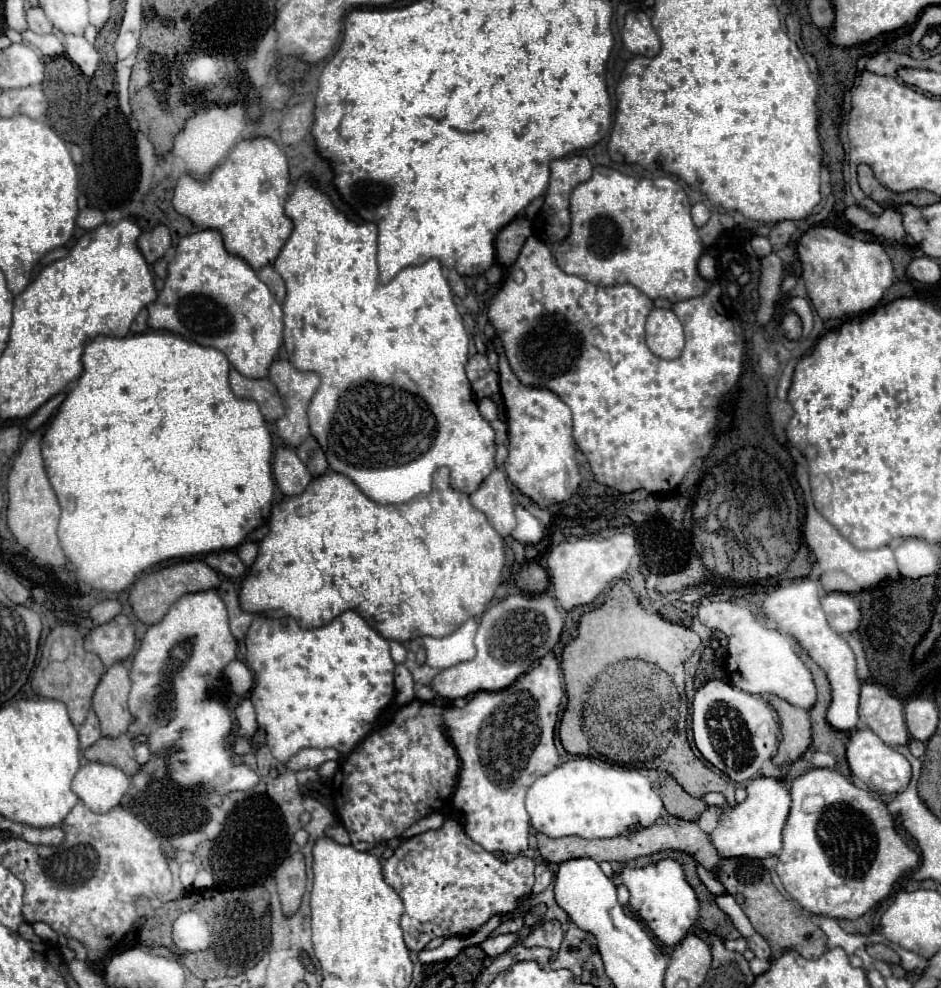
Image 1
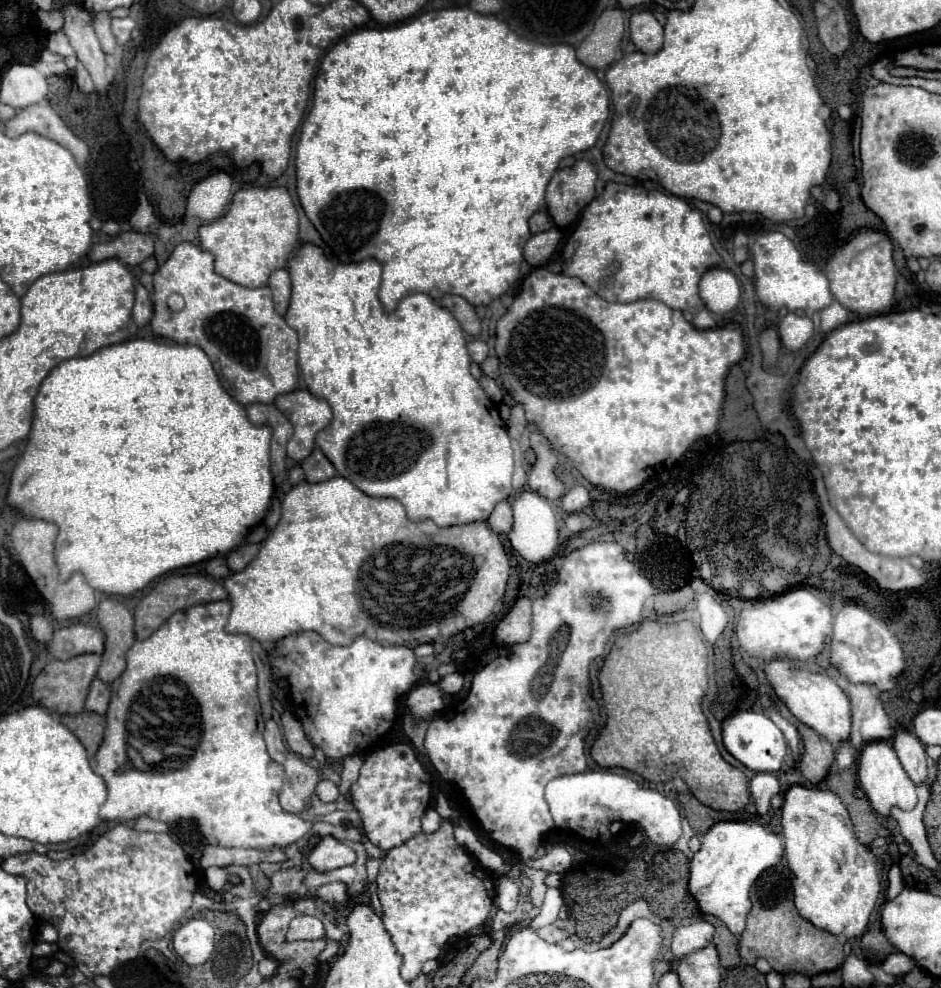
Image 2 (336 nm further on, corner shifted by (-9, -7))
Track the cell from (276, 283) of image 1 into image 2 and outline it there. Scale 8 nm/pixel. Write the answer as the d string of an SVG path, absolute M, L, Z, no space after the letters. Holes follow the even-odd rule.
M286 268L272 272L270 282L268 282L272 294L274 294L274 304L276 310L284 316L288 310L288 302L290 302L290 274Z

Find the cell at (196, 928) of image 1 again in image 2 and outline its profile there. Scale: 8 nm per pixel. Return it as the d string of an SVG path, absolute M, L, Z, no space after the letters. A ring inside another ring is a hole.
M202 918L188 920L174 932L174 950L190 966L204 964L210 958L212 948L214 928Z

